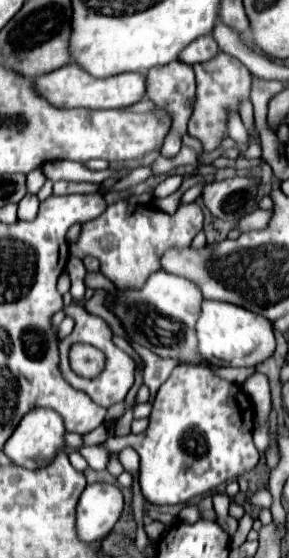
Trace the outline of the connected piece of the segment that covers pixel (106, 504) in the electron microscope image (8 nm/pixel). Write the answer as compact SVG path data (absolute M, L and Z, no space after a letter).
M88 485L78 501L78 537L96 541L108 535L124 511L124 495L116 485Z

